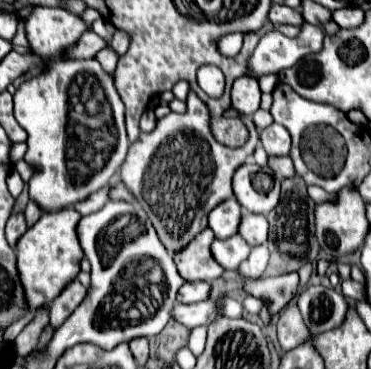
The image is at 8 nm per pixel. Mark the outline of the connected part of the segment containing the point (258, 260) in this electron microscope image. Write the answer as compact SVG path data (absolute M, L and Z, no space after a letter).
M258 245L258 247L252 247L248 259L238 267L238 271L244 277L262 277L266 265L268 265L268 249L264 245Z

